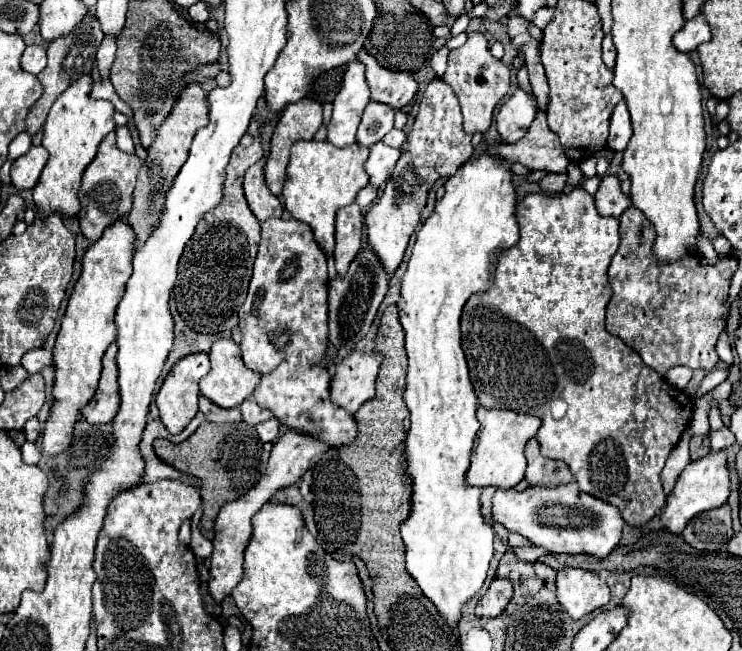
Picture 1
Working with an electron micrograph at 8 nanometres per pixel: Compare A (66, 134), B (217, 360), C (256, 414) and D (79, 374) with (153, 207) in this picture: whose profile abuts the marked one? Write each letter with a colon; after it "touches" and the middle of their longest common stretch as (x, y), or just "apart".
A: apart
B: apart
C: apart
D: touches (132, 231)

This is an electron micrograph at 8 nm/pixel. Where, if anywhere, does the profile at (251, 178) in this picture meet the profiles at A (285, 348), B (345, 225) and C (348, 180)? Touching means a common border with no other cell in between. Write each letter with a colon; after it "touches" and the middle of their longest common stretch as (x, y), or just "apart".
A: touches (270, 217)
B: apart
C: touches (281, 202)

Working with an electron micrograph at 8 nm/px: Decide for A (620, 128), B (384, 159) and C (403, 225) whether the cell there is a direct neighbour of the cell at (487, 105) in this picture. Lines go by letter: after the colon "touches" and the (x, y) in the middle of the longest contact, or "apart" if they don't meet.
A: apart
B: apart
C: touches (459, 105)

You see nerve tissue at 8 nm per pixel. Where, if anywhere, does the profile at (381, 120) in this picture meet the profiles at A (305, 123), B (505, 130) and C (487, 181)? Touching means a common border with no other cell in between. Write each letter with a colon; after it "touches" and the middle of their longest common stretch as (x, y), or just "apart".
A: apart
B: apart
C: apart

